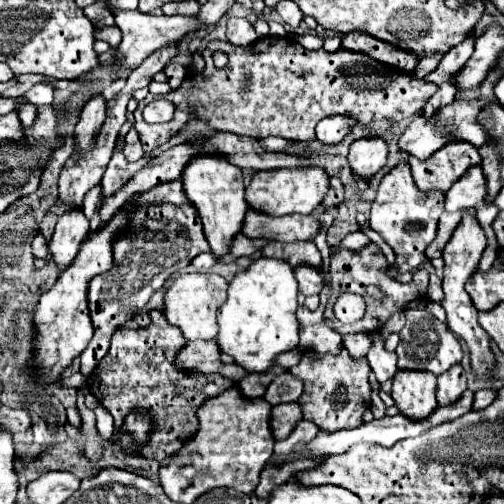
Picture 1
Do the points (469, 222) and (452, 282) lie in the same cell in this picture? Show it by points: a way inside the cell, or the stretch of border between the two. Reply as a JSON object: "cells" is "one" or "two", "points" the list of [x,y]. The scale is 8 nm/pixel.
{"cells":"one","points":[[474,258],[453,283]]}

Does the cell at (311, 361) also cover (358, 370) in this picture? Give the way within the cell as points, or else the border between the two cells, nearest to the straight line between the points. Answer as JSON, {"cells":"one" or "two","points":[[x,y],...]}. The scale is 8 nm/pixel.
{"cells":"one","points":[[335,374]]}

